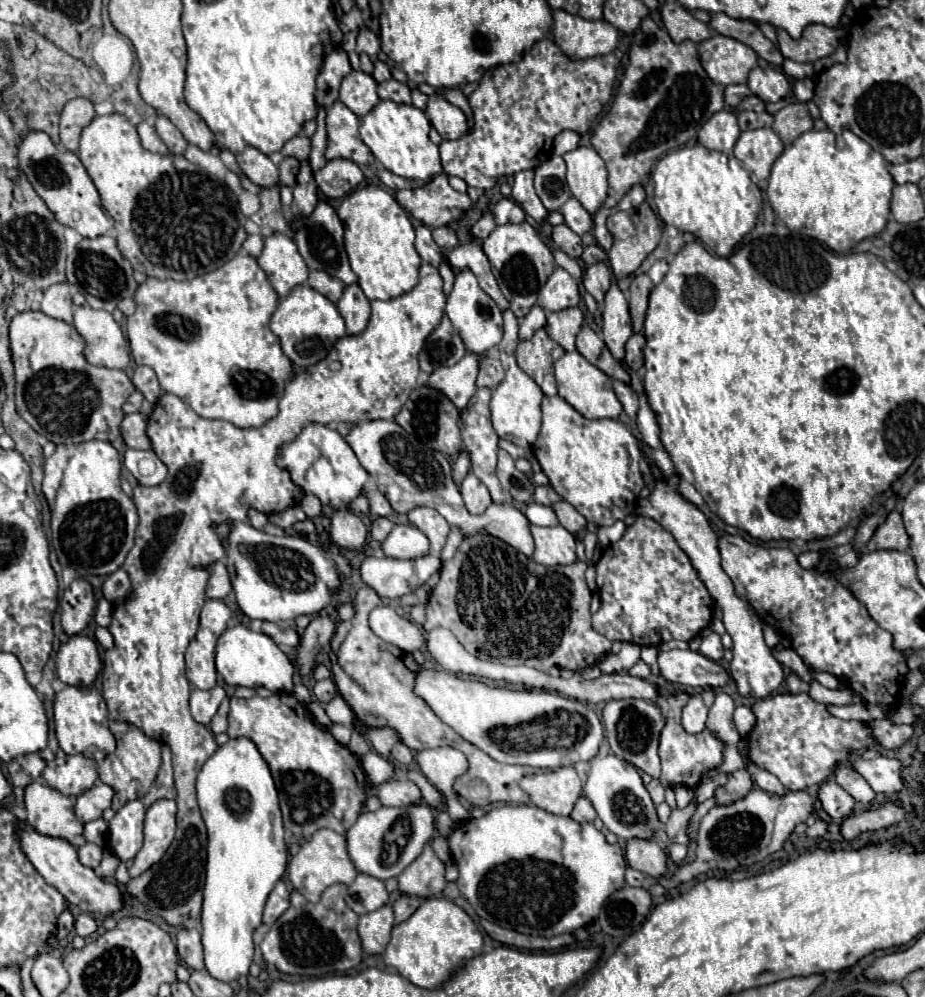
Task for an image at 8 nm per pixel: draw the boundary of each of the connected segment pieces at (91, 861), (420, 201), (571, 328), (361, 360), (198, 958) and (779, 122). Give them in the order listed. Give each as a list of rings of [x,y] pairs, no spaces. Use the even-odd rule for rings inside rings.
[[[85,843],[77,851],[79,851],[79,861],[85,867],[91,867],[91,869],[95,869],[99,865],[99,861],[103,859],[103,849],[99,845],[95,845],[95,843]]]
[[[437,175],[423,189],[397,191],[397,201],[421,223],[427,227],[443,227],[457,221],[467,209],[471,209],[471,201],[467,193],[455,191],[445,175]]]
[[[579,307],[563,309],[557,313],[547,313],[545,331],[557,341],[565,351],[575,351],[575,337],[583,325],[583,313]]]
[[[423,263],[419,271],[419,283],[413,291],[389,299],[371,301],[371,319],[367,329],[357,337],[341,337],[331,353],[313,367],[295,375],[279,401],[279,413],[269,423],[259,429],[239,429],[229,421],[203,419],[193,409],[183,403],[177,395],[161,395],[155,411],[149,415],[147,435],[153,443],[153,451],[161,461],[165,461],[169,475],[163,485],[157,487],[135,487],[135,505],[139,511],[139,533],[135,547],[129,551],[123,569],[129,573],[133,583],[131,597],[125,599],[121,607],[115,607],[109,631],[115,639],[115,649],[105,653],[105,667],[101,673],[102,696],[109,707],[109,719],[127,721],[139,727],[145,735],[167,743],[173,753],[175,787],[177,787],[177,833],[157,865],[147,869],[147,873],[129,879],[127,893],[139,899],[153,915],[163,917],[169,925],[179,927],[185,919],[197,919],[201,915],[203,883],[205,883],[205,861],[207,861],[207,829],[199,813],[195,781],[197,767],[217,751],[213,733],[197,723],[189,713],[191,687],[185,677],[185,649],[197,633],[199,611],[205,601],[205,587],[209,581],[209,565],[225,557],[225,547],[221,539],[227,537],[227,521],[247,521],[247,511],[253,507],[265,515],[285,511],[301,503],[303,491],[291,481],[285,469],[277,467],[277,453],[283,443],[293,441],[307,423],[327,425],[331,421],[339,423],[361,423],[371,419],[393,419],[405,405],[409,393],[418,386],[419,351],[423,349],[429,333],[439,325],[447,295],[443,293],[443,279],[437,267]]]
[[[181,929],[177,933],[177,953],[189,969],[205,969],[201,933],[197,929]]]
[[[789,103],[781,111],[775,113],[773,127],[775,133],[779,133],[779,139],[789,147],[799,135],[813,129],[813,119],[809,115],[809,109],[805,103]]]

